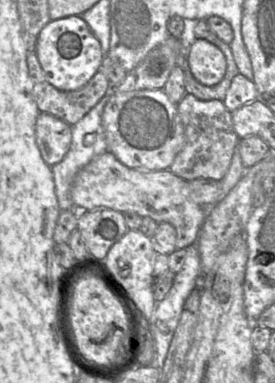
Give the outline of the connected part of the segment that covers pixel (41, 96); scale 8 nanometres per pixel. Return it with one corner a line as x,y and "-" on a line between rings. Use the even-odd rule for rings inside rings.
30,50
28,52
27,66
31,79
32,96
37,104
39,113
51,114
71,126
80,121
111,89
109,81
101,70
99,70
81,89
74,91
61,91
55,88
46,80
35,50

